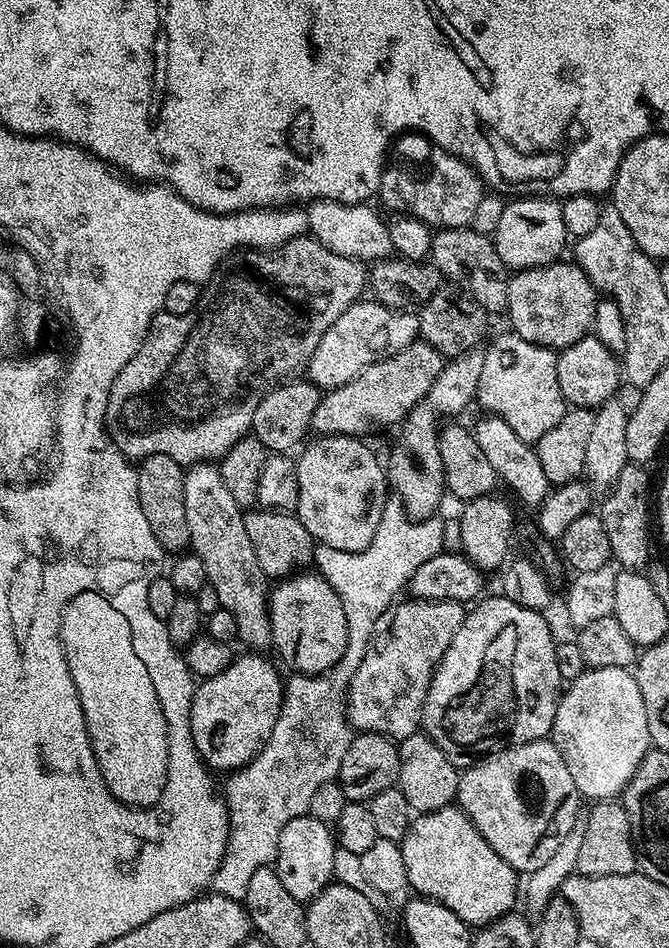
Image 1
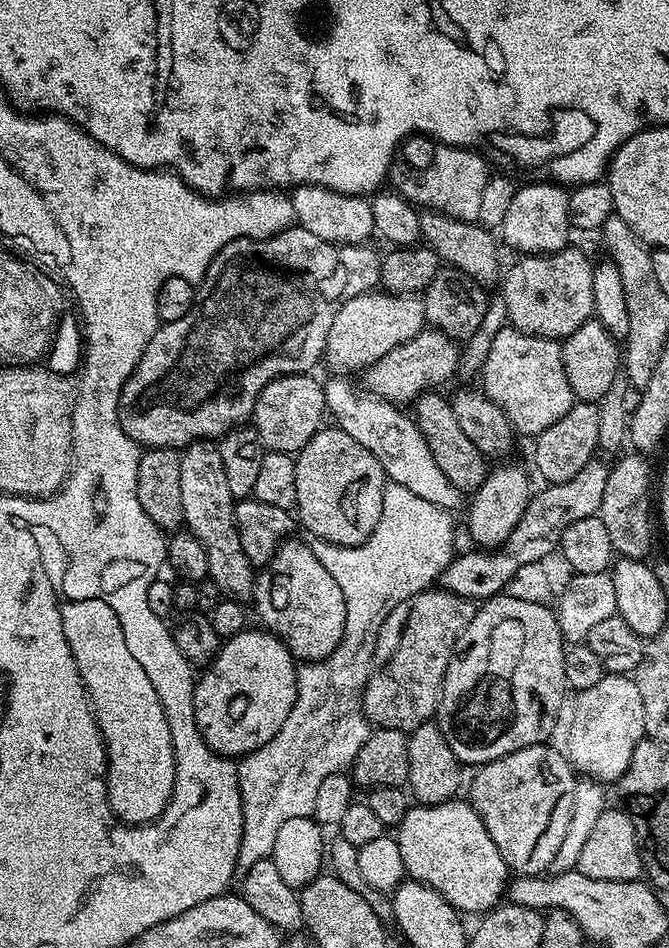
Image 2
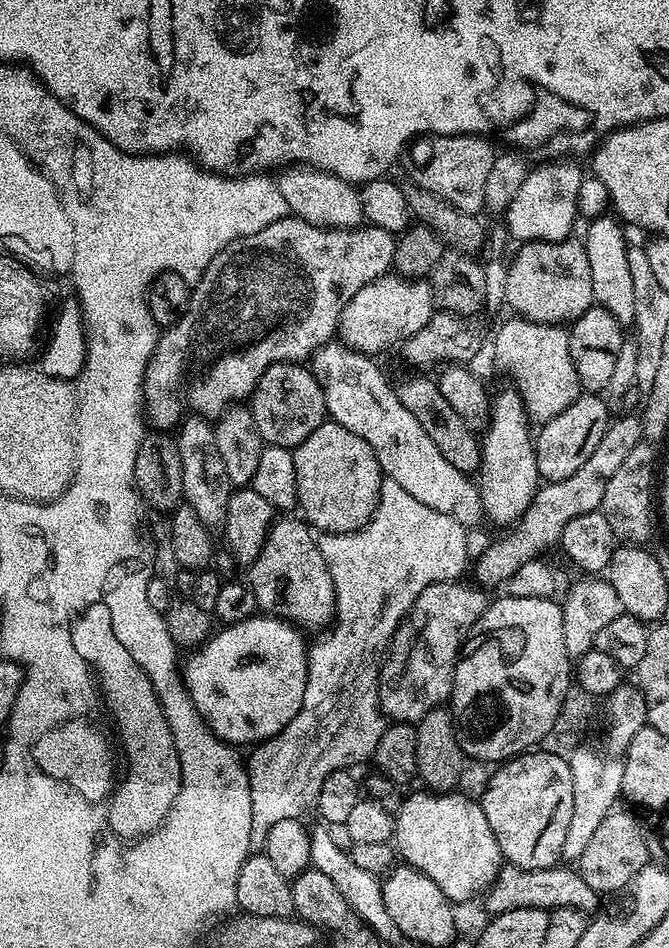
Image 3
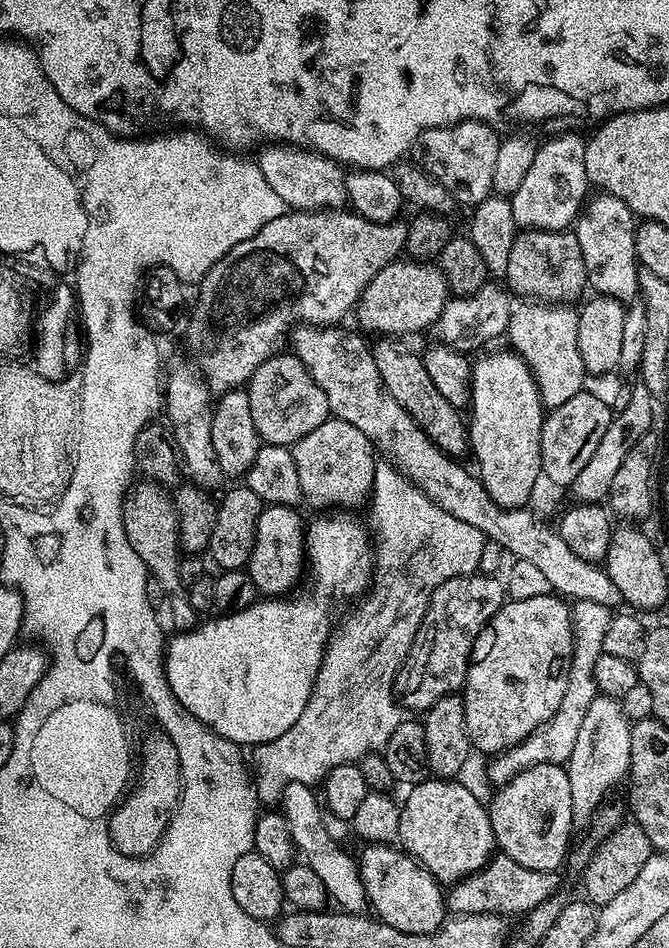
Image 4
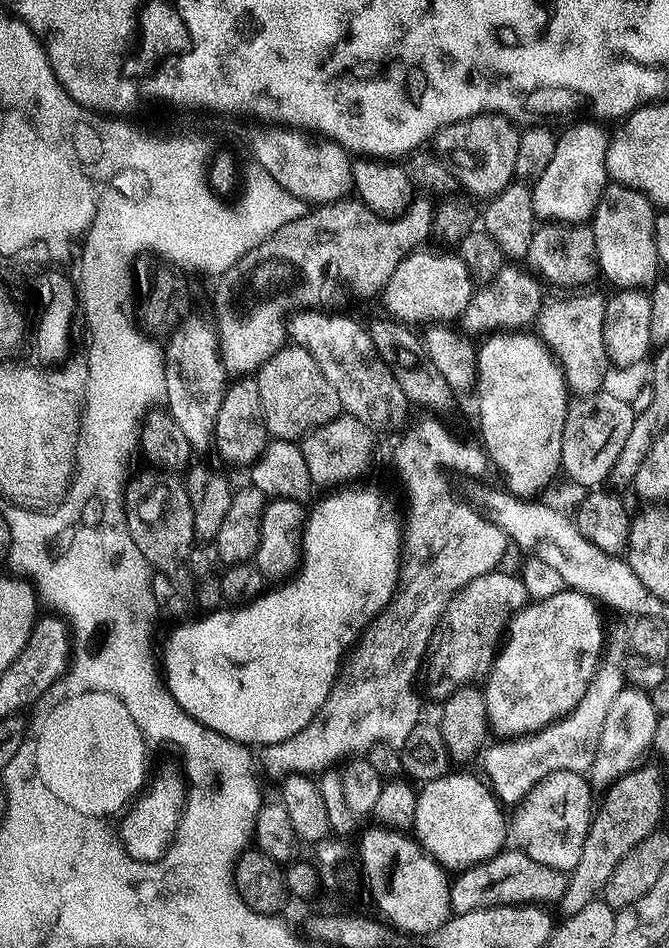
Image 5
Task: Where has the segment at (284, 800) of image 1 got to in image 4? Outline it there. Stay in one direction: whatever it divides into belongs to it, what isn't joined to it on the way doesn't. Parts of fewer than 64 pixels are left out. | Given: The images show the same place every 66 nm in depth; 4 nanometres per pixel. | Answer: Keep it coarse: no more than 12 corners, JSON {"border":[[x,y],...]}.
{"border":[[391,463],[370,493],[369,620],[329,639],[302,718],[255,745],[256,799],[379,753],[432,595],[486,537]]}

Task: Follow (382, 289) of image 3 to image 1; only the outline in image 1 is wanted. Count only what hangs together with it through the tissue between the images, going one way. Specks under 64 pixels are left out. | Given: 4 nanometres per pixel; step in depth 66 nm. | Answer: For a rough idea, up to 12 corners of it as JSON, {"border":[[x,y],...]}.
{"border":[[361,299],[322,334],[306,369],[331,390],[406,350],[420,317]]}

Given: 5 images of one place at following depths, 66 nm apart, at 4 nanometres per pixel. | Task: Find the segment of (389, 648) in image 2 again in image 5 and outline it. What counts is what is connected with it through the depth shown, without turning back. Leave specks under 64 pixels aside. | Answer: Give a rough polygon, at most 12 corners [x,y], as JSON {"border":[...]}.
{"border":[[519,575],[474,578],[426,657],[429,694],[487,677],[529,600]]}

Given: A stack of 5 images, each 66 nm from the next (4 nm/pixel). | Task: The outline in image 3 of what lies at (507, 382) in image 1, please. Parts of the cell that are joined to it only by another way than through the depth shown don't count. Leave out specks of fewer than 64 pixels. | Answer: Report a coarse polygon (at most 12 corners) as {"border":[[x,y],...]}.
{"border":[[511,318],[496,364],[539,426],[582,394],[568,328]]}

